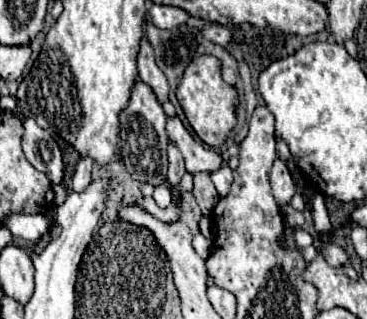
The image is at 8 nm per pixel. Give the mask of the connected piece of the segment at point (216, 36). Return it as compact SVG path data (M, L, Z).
M210 24L202 30L202 34L212 40L214 44L220 44L220 46L228 46L228 42L232 40L232 32L226 28L226 26L220 26L220 24Z

